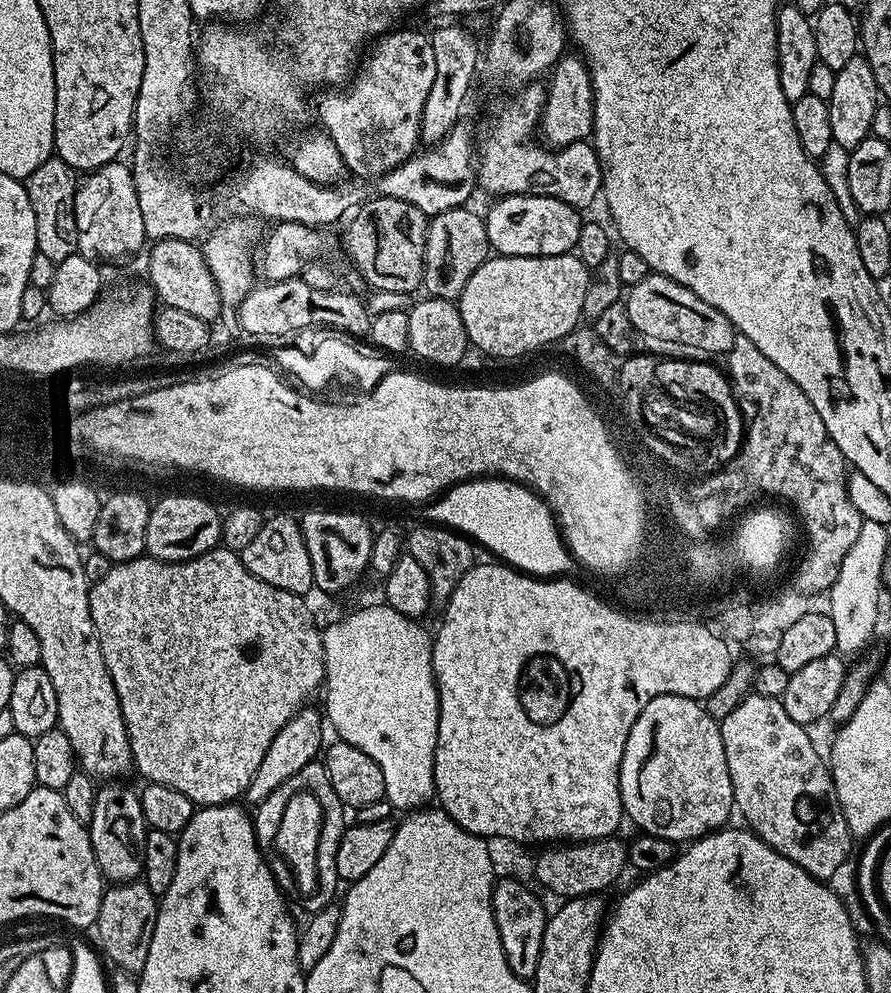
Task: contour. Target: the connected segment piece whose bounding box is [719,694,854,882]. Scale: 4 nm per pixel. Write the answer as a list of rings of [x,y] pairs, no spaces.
[[[755,694],[744,696],[741,703],[734,706],[734,710],[724,720],[719,721],[719,725],[720,733],[722,734],[722,746],[726,750],[726,766],[730,766],[730,778],[734,786],[732,799],[735,811],[737,813],[741,812],[749,820],[747,823],[750,825],[751,831],[755,832],[757,836],[761,836],[771,848],[778,850],[778,854],[790,858],[790,862],[805,868],[815,880],[831,881],[831,876],[847,862],[848,855],[852,852],[854,837],[851,830],[846,826],[846,818],[842,814],[839,802],[836,801],[836,787],[832,781],[829,765],[826,763],[825,757],[824,760],[820,757],[820,752],[816,749],[815,742],[808,737],[809,729],[803,724],[794,722],[794,718],[790,718],[790,714],[786,714],[786,706],[783,699],[775,700],[769,696],[758,696]]]

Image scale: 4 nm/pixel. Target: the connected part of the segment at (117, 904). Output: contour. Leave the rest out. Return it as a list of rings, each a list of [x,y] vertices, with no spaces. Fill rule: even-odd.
[[[143,882],[112,884],[105,891],[102,906],[98,910],[98,918],[94,932],[100,935],[99,951],[116,963],[121,972],[139,974],[146,966],[146,954],[150,950],[150,938],[154,938],[154,922],[158,897],[151,893]]]

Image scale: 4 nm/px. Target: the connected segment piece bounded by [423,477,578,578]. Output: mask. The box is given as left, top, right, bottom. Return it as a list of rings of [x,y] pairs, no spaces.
[[[503,477],[466,480],[423,508],[427,523],[451,528],[494,552],[503,563],[537,578],[569,575],[578,564],[564,543],[551,509],[527,485]]]

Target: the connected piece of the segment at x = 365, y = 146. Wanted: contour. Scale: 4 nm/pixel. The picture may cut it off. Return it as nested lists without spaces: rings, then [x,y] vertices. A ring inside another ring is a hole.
[[[389,31],[379,37],[363,53],[347,86],[339,90],[325,91],[328,93],[316,104],[316,116],[321,124],[319,127],[332,139],[334,146],[338,146],[338,154],[342,154],[342,162],[353,177],[382,177],[404,160],[409,160],[421,143],[420,123],[423,107],[435,78],[434,50],[427,35],[423,36],[420,32],[396,31]]]

